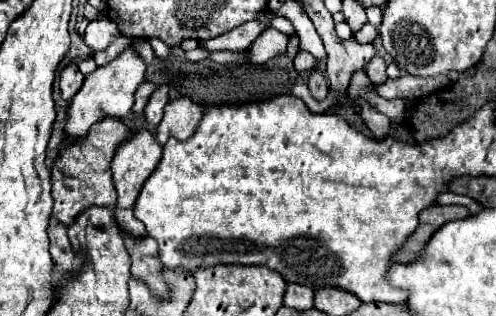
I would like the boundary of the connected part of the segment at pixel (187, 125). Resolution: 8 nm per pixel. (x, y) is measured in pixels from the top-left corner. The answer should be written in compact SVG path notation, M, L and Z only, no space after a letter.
M188 96L170 100L168 106L164 108L164 120L158 124L156 140L162 146L166 144L166 140L170 136L174 136L178 140L188 140L194 134L202 114L204 114L202 104L190 100Z

